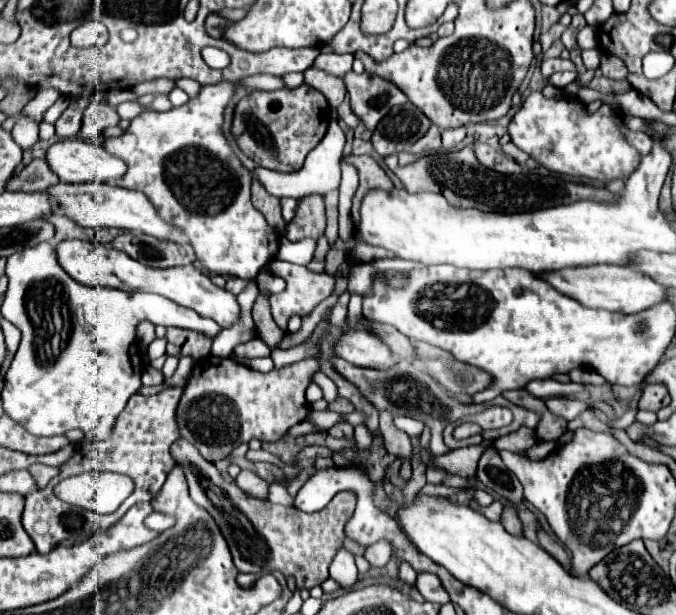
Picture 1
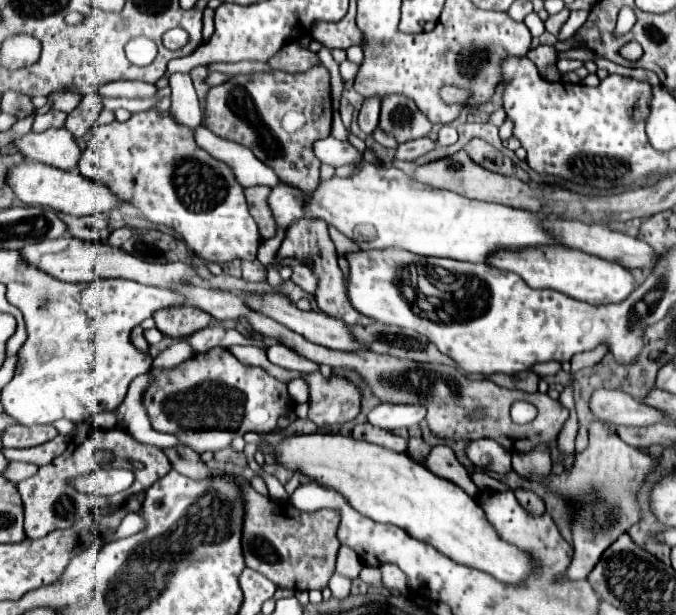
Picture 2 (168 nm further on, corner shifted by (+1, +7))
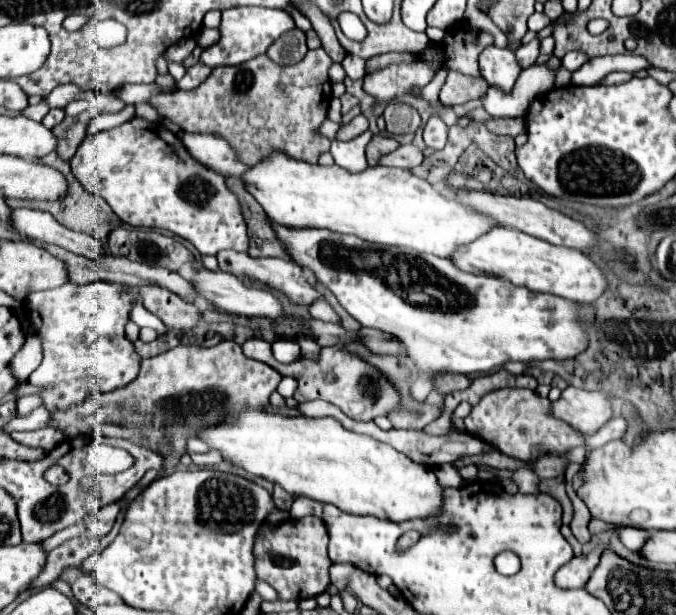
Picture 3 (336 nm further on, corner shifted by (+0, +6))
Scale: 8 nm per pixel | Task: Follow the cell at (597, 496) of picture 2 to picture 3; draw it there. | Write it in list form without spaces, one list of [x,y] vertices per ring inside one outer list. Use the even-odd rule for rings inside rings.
[[[594,550],[588,556],[580,556],[580,558],[572,558],[566,566],[562,566],[556,572],[556,584],[560,588],[584,588],[586,582],[590,580],[594,568],[598,566],[600,560],[600,552]]]

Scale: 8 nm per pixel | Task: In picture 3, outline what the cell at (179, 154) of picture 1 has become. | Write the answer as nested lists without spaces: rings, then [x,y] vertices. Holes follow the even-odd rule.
[[[132,118],[118,128],[104,130],[94,136],[86,136],[70,160],[72,174],[92,194],[102,196],[122,222],[138,228],[168,230],[184,240],[192,242],[200,254],[216,256],[222,250],[246,252],[248,234],[240,214],[238,198],[226,188],[224,176],[196,162],[176,134],[166,130],[164,124],[152,124],[142,118]]]

